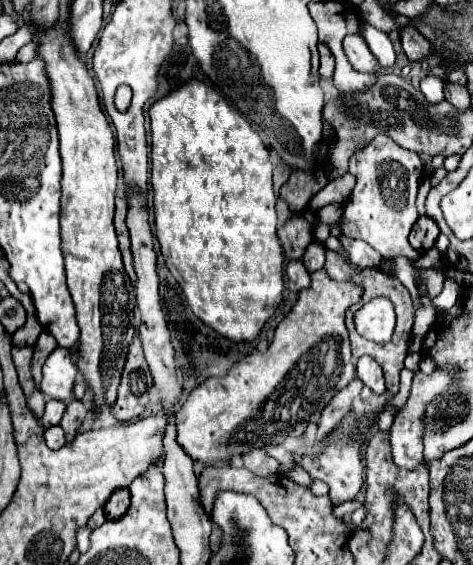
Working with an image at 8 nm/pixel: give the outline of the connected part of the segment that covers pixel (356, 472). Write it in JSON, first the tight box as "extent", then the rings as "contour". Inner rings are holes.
{"extent":[301,432,363,506],"contour":[[[357,432],[353,434],[357,440],[349,440],[349,442],[333,442],[323,454],[319,456],[305,456],[301,458],[301,466],[317,480],[323,480],[329,486],[329,496],[331,500],[335,500],[335,506],[349,502],[355,498],[355,494],[361,490],[363,486],[363,464],[361,464],[361,456],[359,456],[359,448],[361,448],[361,440],[357,436]]]}

